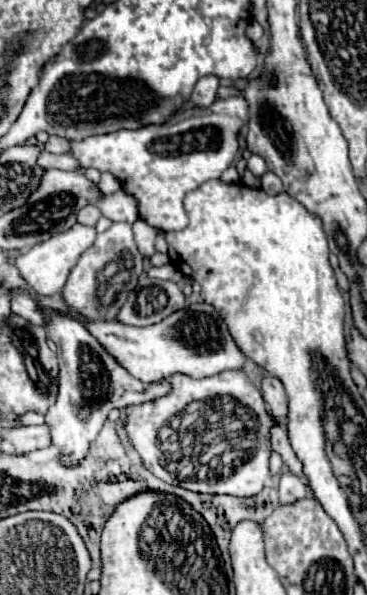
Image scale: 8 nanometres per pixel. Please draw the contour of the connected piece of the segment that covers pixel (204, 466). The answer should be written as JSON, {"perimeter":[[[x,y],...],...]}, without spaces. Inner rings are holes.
{"perimeter":[[[227,370],[227,372],[221,372],[217,376],[211,376],[209,380],[193,380],[189,376],[183,376],[183,374],[175,374],[171,378],[167,378],[171,384],[173,384],[173,390],[169,396],[163,396],[163,398],[157,398],[155,402],[145,402],[145,404],[139,404],[139,406],[131,406],[127,408],[127,434],[129,434],[129,440],[131,444],[135,446],[135,450],[139,452],[139,456],[143,458],[145,466],[159,478],[163,478],[165,482],[169,484],[177,484],[177,486],[183,486],[187,490],[193,490],[193,492],[203,492],[203,494],[231,494],[231,496],[255,496],[263,490],[265,486],[265,480],[269,478],[269,456],[271,456],[271,442],[269,442],[269,432],[271,428],[277,424],[277,418],[271,416],[267,412],[267,406],[263,402],[263,396],[259,394],[259,390],[249,382],[249,378],[245,376],[243,370]]]}

